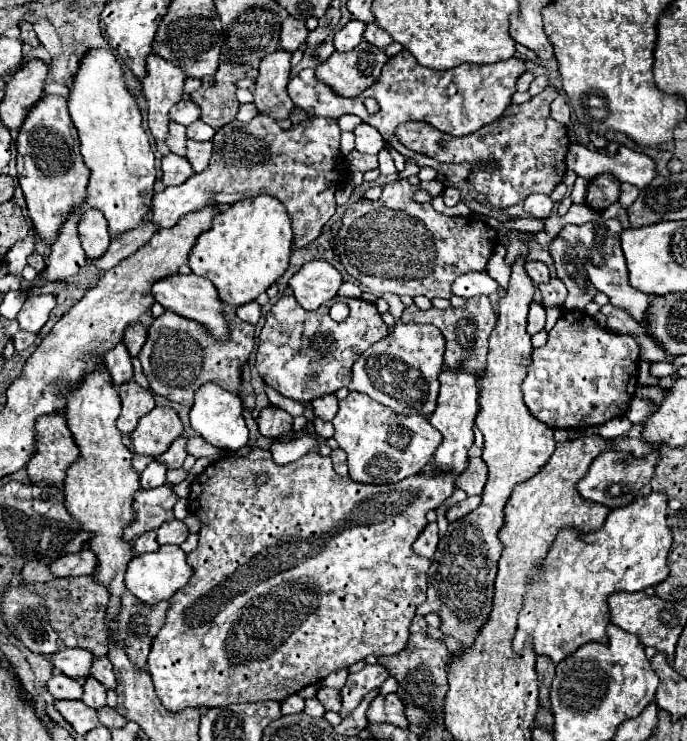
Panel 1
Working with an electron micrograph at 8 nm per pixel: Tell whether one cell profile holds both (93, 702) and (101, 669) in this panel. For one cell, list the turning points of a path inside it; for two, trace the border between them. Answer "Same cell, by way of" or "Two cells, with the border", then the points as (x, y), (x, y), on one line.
Two cells, with the border (91, 675), (94, 678), (96, 678), (96, 680), (102, 682), (102, 684), (107, 689)

